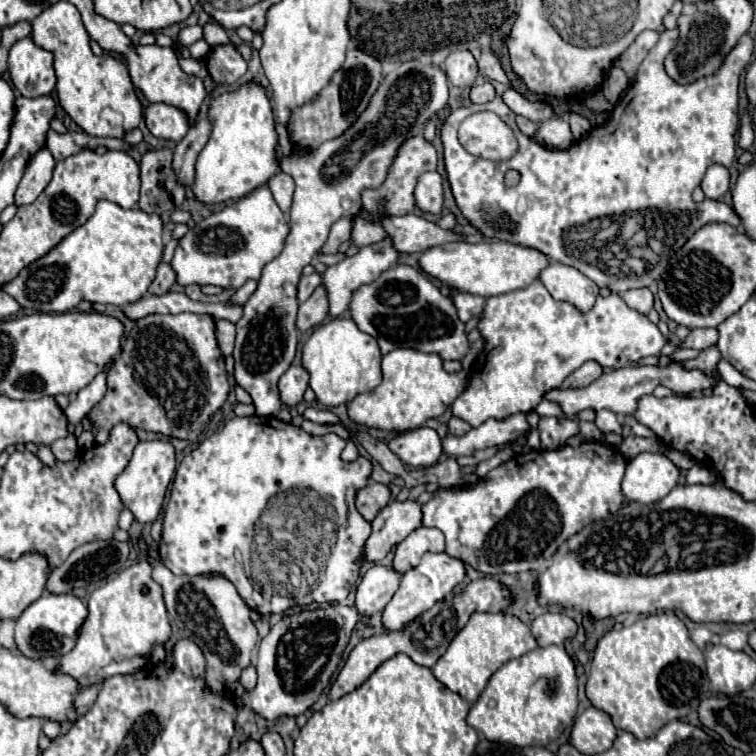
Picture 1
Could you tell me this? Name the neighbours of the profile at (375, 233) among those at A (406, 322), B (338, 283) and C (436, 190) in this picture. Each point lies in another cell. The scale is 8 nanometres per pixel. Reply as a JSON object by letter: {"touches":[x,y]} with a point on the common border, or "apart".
{"A":"apart","B":{"touches":[374,242]},"C":"apart"}

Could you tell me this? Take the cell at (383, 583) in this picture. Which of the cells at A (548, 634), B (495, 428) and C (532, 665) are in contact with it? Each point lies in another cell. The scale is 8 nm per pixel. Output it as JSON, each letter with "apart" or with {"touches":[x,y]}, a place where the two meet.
{"A":"apart","B":"apart","C":"apart"}

